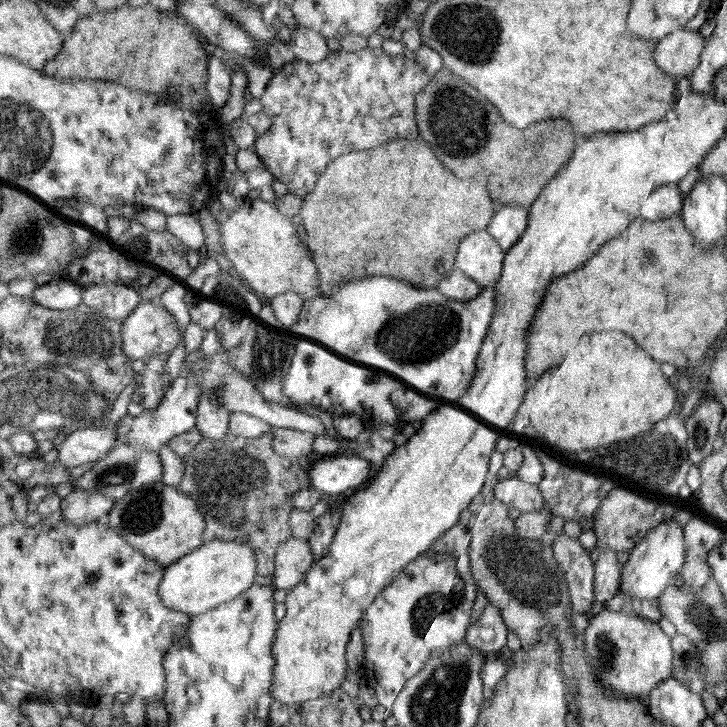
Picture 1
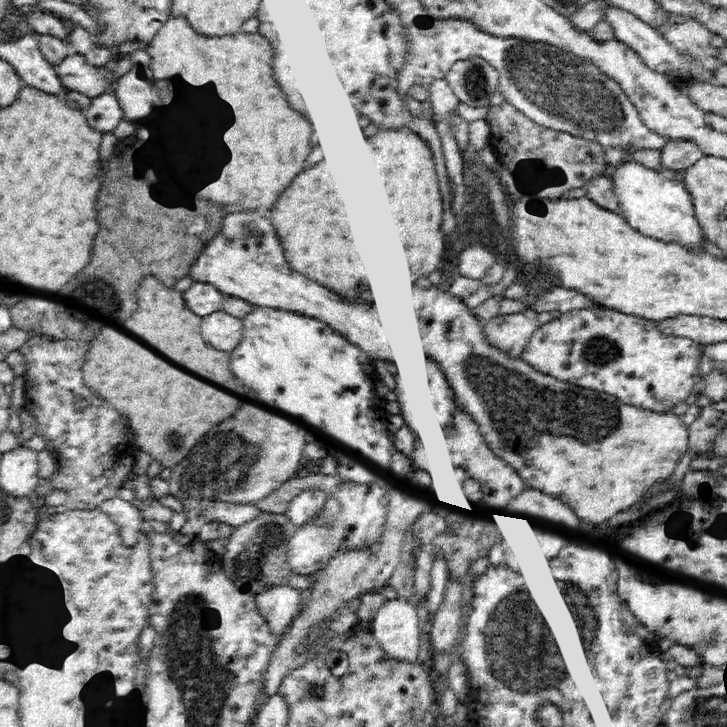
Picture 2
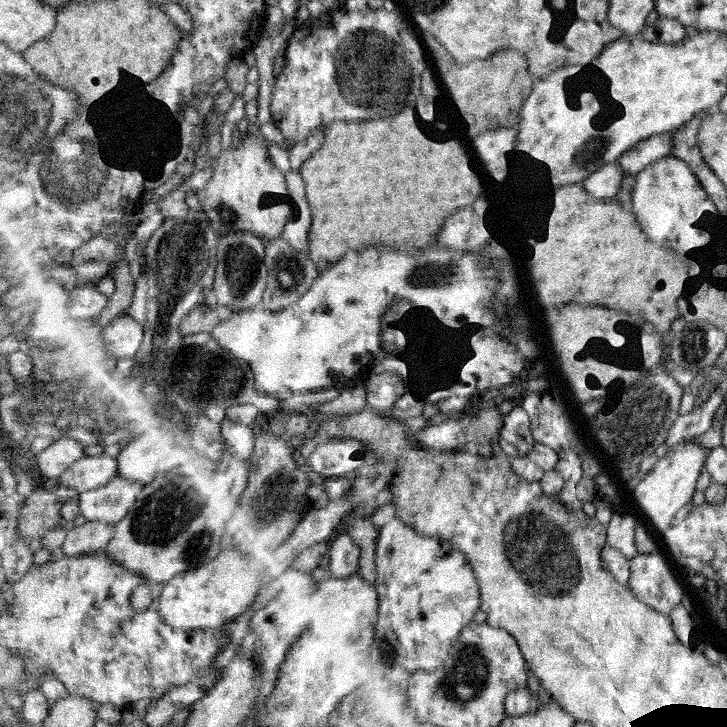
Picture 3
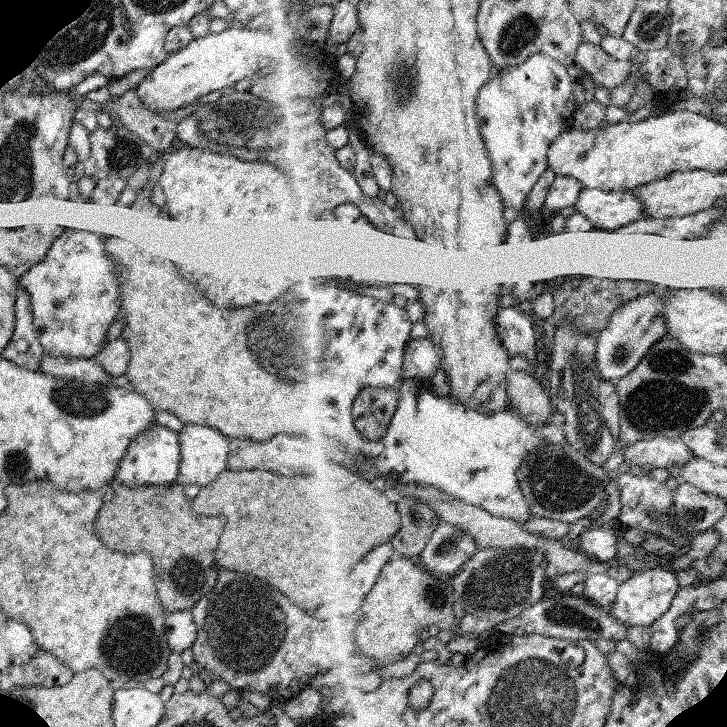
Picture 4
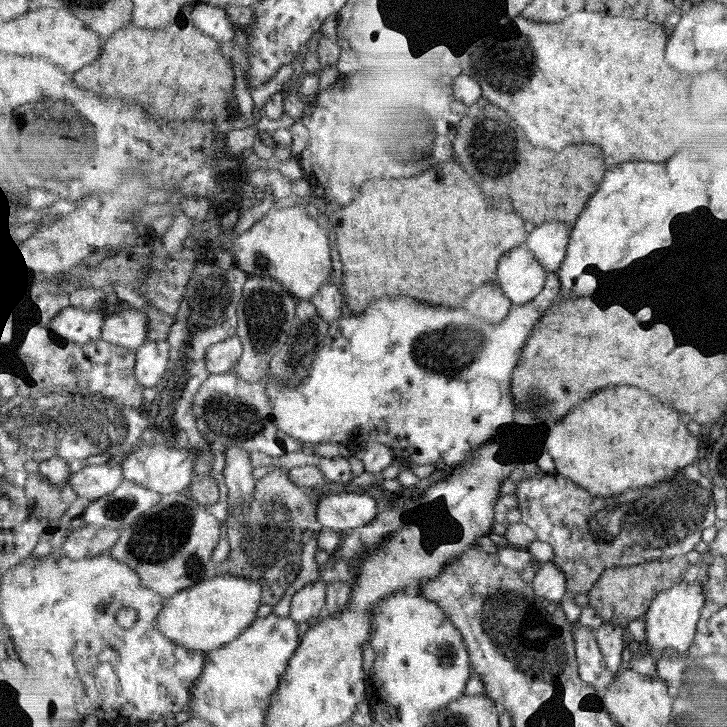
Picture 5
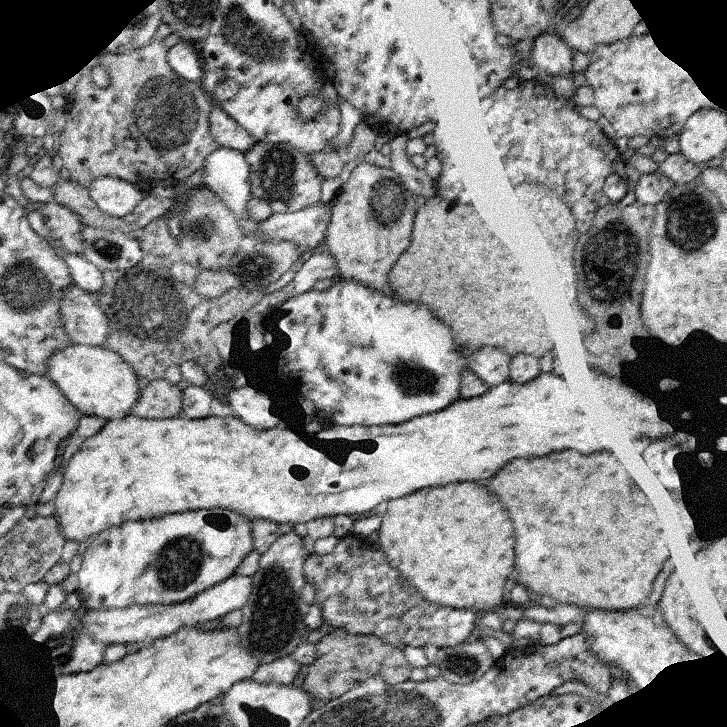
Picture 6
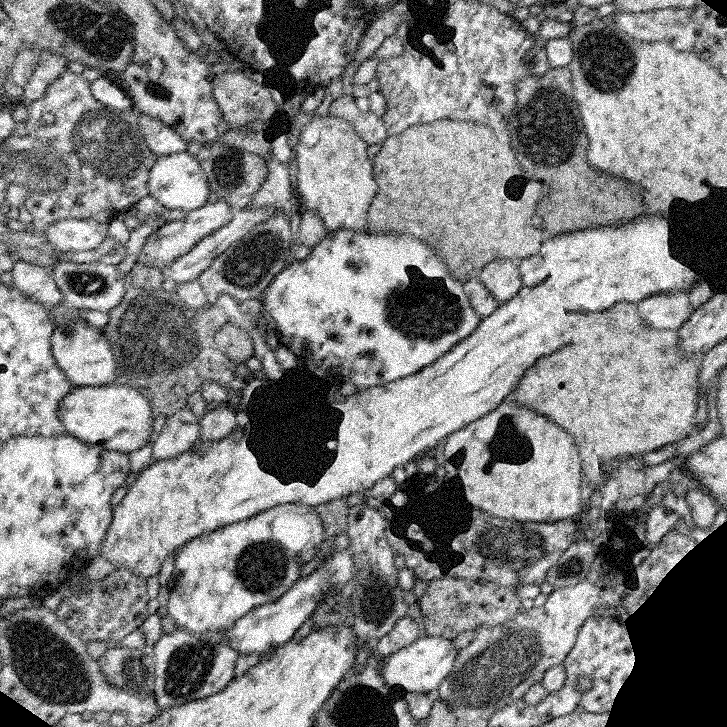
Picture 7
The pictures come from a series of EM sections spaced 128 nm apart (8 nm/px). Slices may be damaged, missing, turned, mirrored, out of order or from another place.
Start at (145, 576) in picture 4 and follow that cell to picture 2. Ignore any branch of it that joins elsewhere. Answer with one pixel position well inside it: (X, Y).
(15, 222)

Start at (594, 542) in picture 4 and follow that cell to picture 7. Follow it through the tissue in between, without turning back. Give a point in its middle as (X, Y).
(179, 181)

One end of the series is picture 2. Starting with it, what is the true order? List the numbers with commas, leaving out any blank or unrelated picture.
2, 6, 7, 1, 5, 3, 4

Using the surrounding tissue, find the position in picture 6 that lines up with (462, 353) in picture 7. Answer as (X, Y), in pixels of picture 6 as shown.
(433, 422)

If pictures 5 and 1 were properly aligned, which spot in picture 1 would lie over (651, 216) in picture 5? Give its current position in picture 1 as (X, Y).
(613, 184)

